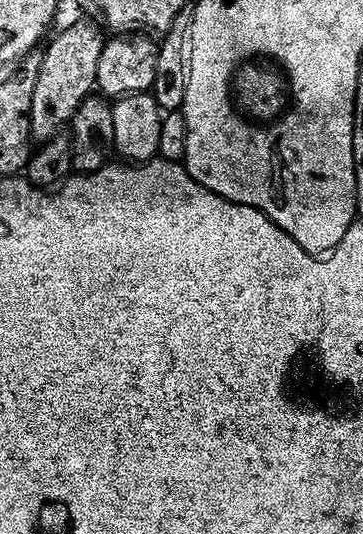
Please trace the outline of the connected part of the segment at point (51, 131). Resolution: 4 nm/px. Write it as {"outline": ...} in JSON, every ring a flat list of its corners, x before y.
{"outline":[[87,22,91,23,69,24,64,31,57,32,55,36,52,34,51,44,42,48,41,69,37,73,37,85,33,85,33,101,29,105,31,138,36,144,42,145,60,134,70,124,81,101,96,90,97,61,101,58,105,35,98,22]]}

